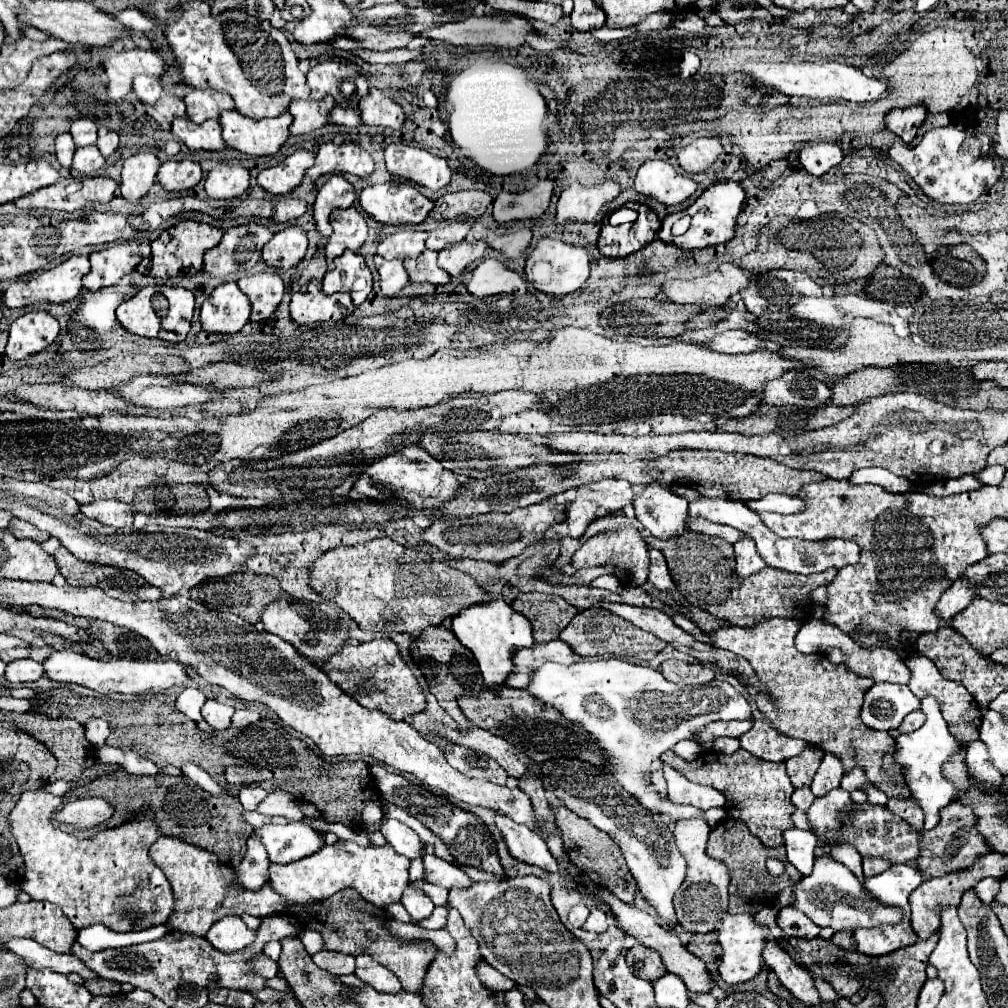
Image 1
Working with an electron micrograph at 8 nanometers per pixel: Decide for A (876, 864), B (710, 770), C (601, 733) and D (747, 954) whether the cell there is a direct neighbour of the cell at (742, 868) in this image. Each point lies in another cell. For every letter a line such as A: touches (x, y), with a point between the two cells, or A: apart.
A: apart
B: touches (753, 834)
C: touches (719, 823)
D: touches (740, 913)

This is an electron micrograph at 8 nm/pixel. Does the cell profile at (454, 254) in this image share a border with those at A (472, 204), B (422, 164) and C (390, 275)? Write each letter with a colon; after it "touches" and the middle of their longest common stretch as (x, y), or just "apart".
A: apart
B: apart
C: apart

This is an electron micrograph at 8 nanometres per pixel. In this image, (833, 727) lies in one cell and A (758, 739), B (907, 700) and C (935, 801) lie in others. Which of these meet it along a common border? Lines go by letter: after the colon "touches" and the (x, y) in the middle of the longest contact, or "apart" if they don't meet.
A: touches (785, 734)
B: touches (861, 718)
C: touches (906, 785)

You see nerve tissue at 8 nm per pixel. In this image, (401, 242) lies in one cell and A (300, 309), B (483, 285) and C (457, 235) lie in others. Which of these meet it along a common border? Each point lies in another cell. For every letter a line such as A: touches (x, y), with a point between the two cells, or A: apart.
A: apart
B: apart
C: touches (425, 241)

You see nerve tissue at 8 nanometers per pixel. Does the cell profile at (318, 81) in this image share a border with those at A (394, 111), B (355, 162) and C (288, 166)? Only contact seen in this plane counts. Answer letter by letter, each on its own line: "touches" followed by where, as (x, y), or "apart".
A: touches (366, 95)
B: apart
C: apart

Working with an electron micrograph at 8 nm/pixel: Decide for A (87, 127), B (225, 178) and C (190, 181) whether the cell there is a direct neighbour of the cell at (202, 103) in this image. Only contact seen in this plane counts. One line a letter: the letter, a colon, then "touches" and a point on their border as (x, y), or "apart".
A: apart
B: apart
C: apart

